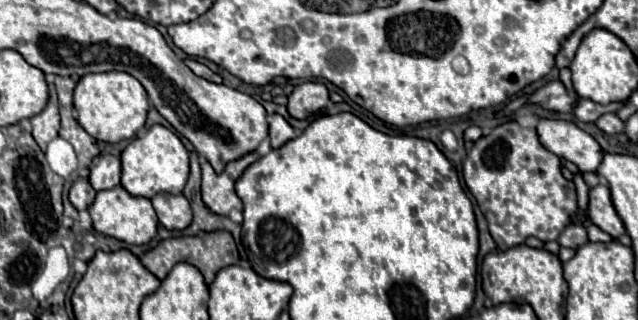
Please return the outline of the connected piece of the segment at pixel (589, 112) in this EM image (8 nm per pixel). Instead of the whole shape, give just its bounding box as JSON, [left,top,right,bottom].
[572,98,622,122]

